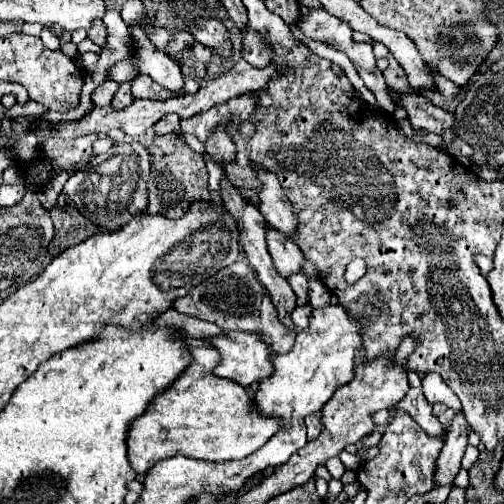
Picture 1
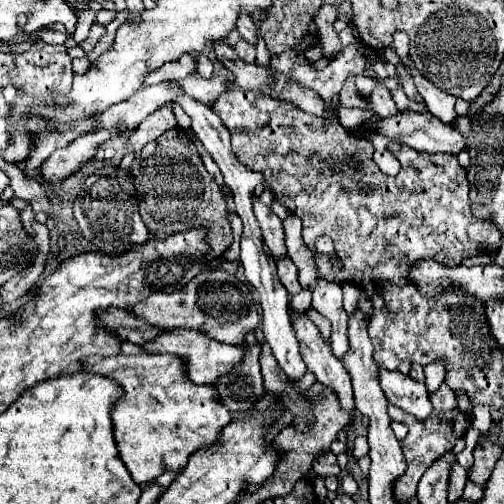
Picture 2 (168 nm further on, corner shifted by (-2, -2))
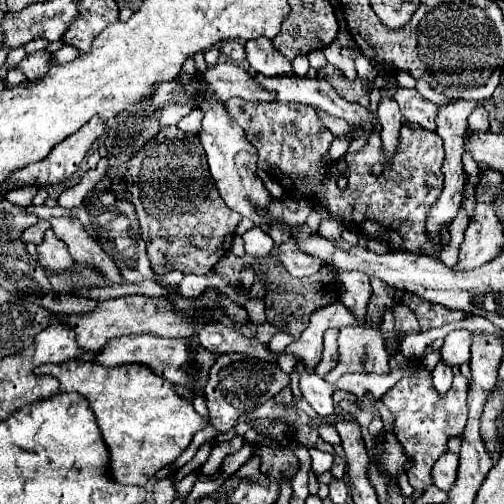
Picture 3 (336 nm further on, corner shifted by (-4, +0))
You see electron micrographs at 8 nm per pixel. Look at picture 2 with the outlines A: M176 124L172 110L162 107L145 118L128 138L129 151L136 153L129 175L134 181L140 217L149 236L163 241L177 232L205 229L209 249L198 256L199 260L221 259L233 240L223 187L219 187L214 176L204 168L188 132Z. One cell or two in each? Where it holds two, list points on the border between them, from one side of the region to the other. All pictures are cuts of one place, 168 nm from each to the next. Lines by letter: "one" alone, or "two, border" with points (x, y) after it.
A: two, border (175, 127), (172, 126), (166, 129), (135, 152)

